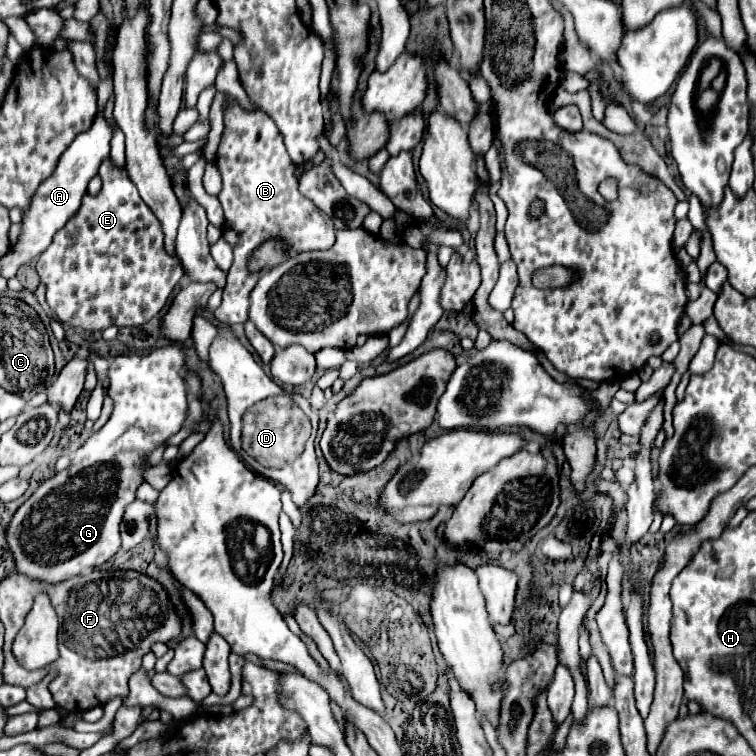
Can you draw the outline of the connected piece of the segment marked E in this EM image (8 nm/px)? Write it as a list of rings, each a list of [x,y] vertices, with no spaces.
[[[110,158],[100,164],[98,176],[102,178],[102,188],[96,196],[86,194],[82,198],[80,210],[66,222],[62,230],[54,234],[52,244],[40,254],[36,272],[46,286],[46,302],[58,316],[62,324],[82,330],[106,330],[108,326],[140,326],[152,320],[168,302],[172,290],[184,276],[178,258],[170,256],[164,248],[162,222],[146,208],[144,200],[138,196],[126,170],[116,168]]]

